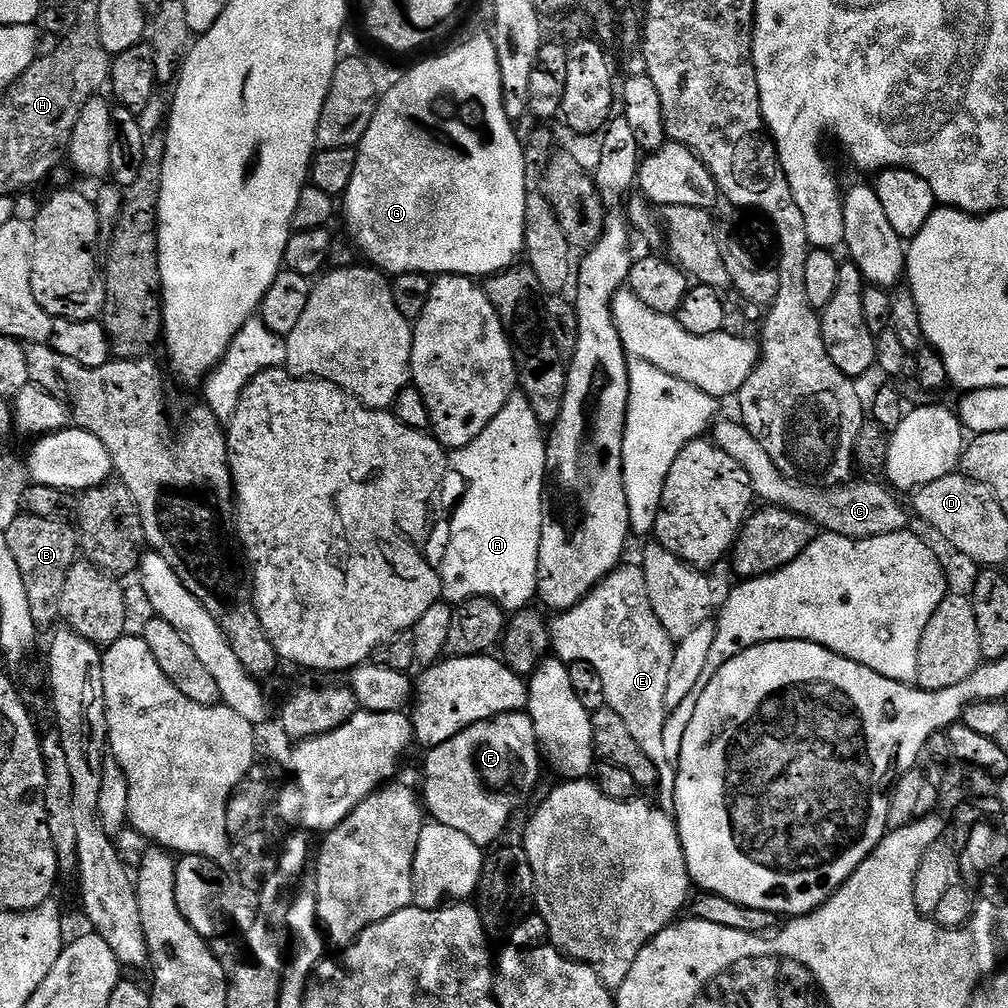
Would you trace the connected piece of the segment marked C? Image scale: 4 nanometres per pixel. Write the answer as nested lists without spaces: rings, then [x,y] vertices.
[[[733,418],[733,420],[717,419],[710,429],[710,439],[713,444],[717,444],[726,454],[730,454],[730,458],[734,458],[734,462],[738,462],[738,466],[742,470],[746,470],[746,474],[752,483],[753,493],[759,499],[761,496],[765,505],[793,512],[794,515],[801,516],[802,519],[809,520],[811,524],[815,524],[817,529],[824,532],[833,532],[851,540],[865,540],[866,538],[878,538],[882,534],[902,532],[909,527],[909,513],[906,508],[906,513],[904,513],[903,506],[896,501],[898,499],[897,493],[883,483],[881,483],[882,485],[875,484],[872,481],[875,479],[864,478],[868,480],[859,480],[859,478],[856,478],[851,482],[837,483],[835,486],[817,486],[815,483],[805,482],[803,479],[791,480],[786,478],[786,474],[782,474],[782,470],[778,470],[778,466],[774,466],[774,462],[770,459],[770,454],[766,454],[766,450],[762,450],[762,442],[758,442],[758,438],[754,438],[754,434],[750,434],[750,430],[745,428],[743,423],[736,418]]]

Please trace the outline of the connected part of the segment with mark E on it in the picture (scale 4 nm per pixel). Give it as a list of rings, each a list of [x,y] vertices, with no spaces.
[[[621,563],[602,582],[598,582],[594,586],[594,590],[590,590],[590,594],[586,594],[586,598],[582,598],[582,602],[578,602],[570,610],[553,615],[548,625],[548,633],[552,639],[551,651],[554,653],[555,659],[565,662],[586,662],[590,666],[594,666],[594,670],[598,670],[598,678],[602,678],[602,686],[606,690],[606,705],[614,710],[614,714],[618,714],[618,718],[622,718],[622,722],[626,722],[626,730],[630,730],[630,734],[634,737],[634,742],[638,742],[638,746],[642,746],[642,754],[646,754],[646,758],[650,758],[650,762],[654,762],[656,767],[656,787],[654,789],[655,803],[661,810],[672,814],[676,811],[676,803],[674,802],[674,794],[670,787],[670,775],[667,772],[666,754],[662,751],[662,730],[666,730],[666,718],[668,712],[665,709],[666,702],[666,678],[670,674],[670,662],[672,661],[673,641],[668,639],[667,632],[662,630],[662,626],[658,622],[658,618],[654,614],[654,610],[650,606],[650,598],[646,594],[646,578],[644,577],[644,569],[639,563],[628,564]]]

